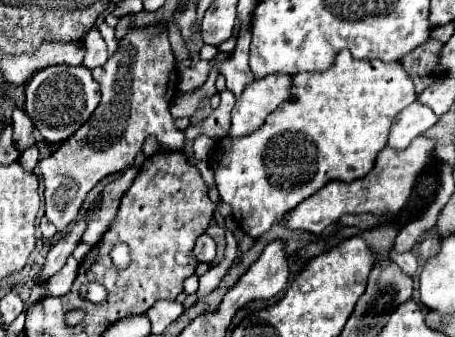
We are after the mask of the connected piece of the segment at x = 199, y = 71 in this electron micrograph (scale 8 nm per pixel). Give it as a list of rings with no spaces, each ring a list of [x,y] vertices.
[[[200,60],[198,64],[194,64],[194,68],[186,68],[180,72],[178,76],[178,90],[180,92],[194,92],[196,88],[200,88],[210,72],[210,62]]]

